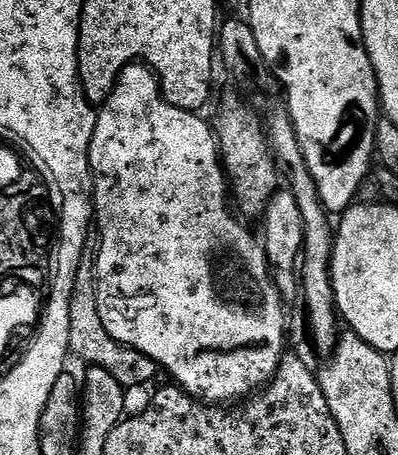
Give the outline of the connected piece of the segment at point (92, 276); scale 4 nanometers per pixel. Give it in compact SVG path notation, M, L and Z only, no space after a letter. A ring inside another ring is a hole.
M93 239L84 242L84 258L80 258L80 268L76 270L76 282L72 290L72 326L70 327L70 350L79 356L86 366L94 365L106 370L116 378L122 388L147 386L153 381L159 366L143 352L129 348L127 344L116 342L108 330L104 330L104 322L100 322L98 309L98 282L96 279L96 244Z

